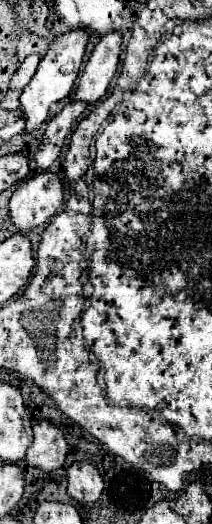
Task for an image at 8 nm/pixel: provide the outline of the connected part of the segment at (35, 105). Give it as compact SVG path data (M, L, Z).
M72 30L72 32L62 34L60 38L56 38L50 44L50 48L48 48L46 56L42 58L36 74L32 76L30 84L22 90L22 96L20 96L20 114L26 120L26 130L24 130L26 134L40 128L40 124L48 118L48 110L50 110L52 102L58 102L70 94L74 80L78 76L78 70L80 70L84 52L86 52L86 42L88 42L86 30Z

